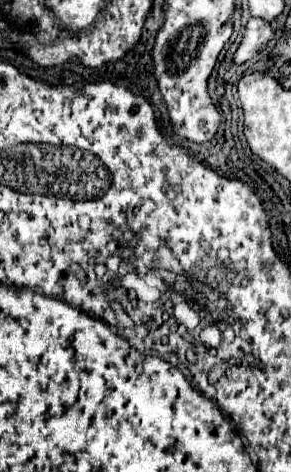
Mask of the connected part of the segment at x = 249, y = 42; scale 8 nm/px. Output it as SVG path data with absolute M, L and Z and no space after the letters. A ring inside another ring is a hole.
M250 19L246 29L244 29L244 37L240 47L234 53L232 59L232 67L242 65L244 61L252 59L258 51L262 51L266 47L266 43L272 39L272 25L262 21L262 19Z

